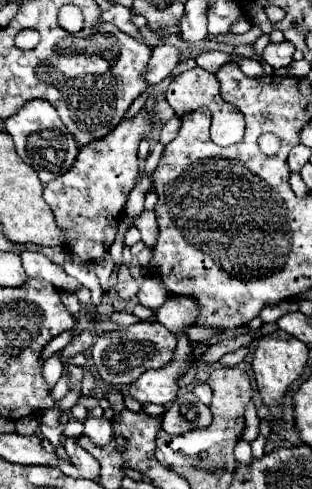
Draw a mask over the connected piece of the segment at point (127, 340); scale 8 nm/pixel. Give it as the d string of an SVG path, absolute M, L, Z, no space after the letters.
M142 320L130 326L120 326L118 330L102 332L92 346L92 362L98 370L98 376L104 382L118 386L124 398L125 408L138 412L142 409L142 404L126 394L126 386L146 370L158 370L168 366L174 358L172 356L174 350L176 350L176 338L166 326L162 326L160 322Z

